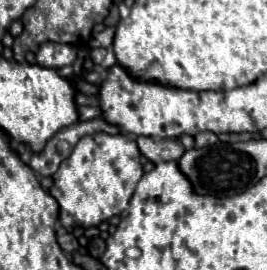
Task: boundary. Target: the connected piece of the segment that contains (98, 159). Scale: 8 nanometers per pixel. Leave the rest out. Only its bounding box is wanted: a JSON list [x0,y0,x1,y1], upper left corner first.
[51,132,143,230]

